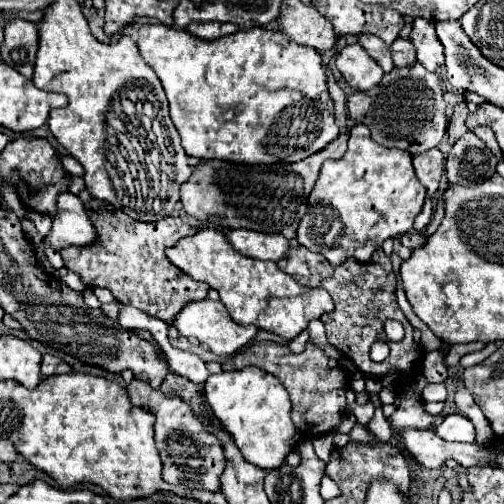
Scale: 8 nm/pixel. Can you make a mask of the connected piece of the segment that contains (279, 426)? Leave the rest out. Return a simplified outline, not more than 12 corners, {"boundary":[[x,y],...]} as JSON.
{"boundary":[[257,366],[211,374],[205,400],[247,462],[283,466],[289,394]]}

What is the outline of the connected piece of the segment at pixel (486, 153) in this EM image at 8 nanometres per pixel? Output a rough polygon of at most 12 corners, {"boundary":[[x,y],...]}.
{"boundary":[[465,132],[445,160],[449,184],[475,186],[497,158]]}

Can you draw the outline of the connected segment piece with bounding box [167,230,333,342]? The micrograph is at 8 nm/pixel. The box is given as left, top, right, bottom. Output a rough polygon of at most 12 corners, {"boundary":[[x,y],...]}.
{"boundary":[[199,230],[167,250],[217,290],[235,324],[285,338],[333,310],[275,262]]}

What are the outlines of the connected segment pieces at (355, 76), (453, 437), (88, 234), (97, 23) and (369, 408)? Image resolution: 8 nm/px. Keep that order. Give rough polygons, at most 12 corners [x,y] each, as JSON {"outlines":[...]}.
{"outlines":[[[359,44],[339,50],[335,64],[363,92],[383,70]],[[451,412],[435,426],[449,442],[475,444],[469,418]],[[59,194],[49,244],[87,246],[95,242],[83,202]],[[89,16],[91,34],[105,44],[115,42],[119,36],[103,34],[103,16]],[[371,402],[355,406],[355,416],[359,424],[367,424],[375,412]]]}

